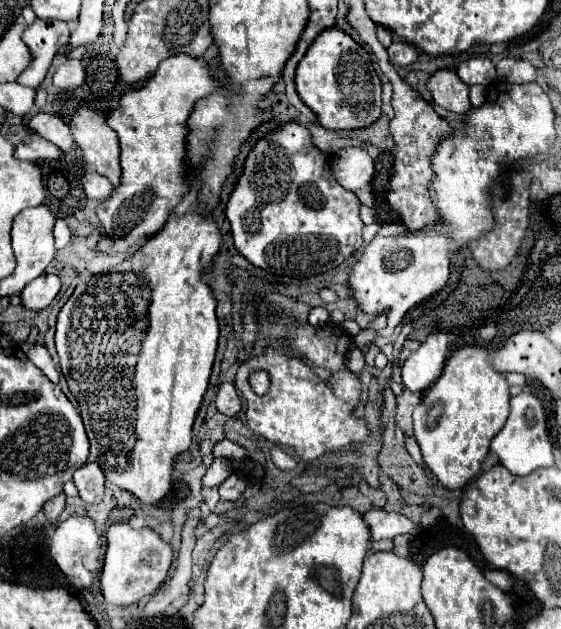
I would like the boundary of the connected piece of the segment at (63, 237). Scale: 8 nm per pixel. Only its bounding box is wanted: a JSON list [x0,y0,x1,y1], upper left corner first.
[54,218,70,248]

